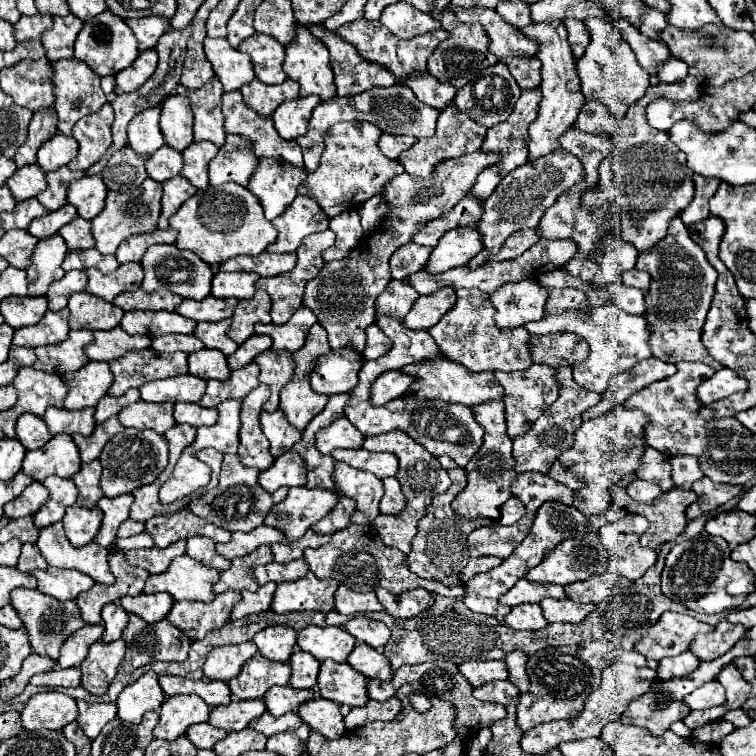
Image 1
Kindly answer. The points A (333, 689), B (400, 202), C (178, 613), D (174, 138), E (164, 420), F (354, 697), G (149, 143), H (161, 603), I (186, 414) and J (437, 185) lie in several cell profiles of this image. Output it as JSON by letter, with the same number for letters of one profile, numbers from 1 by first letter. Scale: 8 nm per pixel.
{"A":1,"B":2,"C":3,"D":4,"E":5,"F":1,"G":6,"H":7,"I":8,"J":2}

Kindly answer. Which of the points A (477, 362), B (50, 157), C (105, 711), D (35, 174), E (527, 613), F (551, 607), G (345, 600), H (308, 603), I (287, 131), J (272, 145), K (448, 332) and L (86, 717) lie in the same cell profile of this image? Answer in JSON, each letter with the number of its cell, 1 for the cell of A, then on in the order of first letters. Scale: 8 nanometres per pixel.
{"A":1,"B":2,"C":3,"D":4,"E":5,"F":6,"G":7,"H":8,"I":9,"J":10,"K":1,"L":3}

